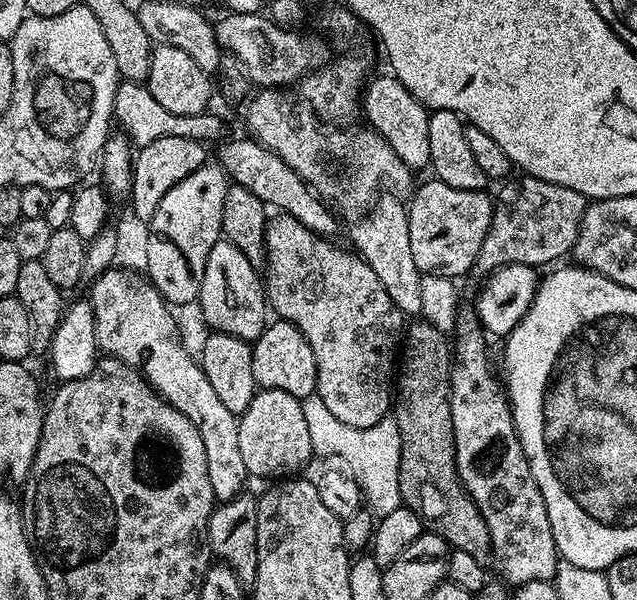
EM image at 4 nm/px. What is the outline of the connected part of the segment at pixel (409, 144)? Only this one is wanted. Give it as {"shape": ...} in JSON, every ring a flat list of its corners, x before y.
{"shape":[[376,78,366,85,363,95,363,114,366,119,369,117,368,125,391,144,406,171,426,169,431,160,431,143,427,132,430,111,415,100,415,96,411,96,409,89,398,78]]}

